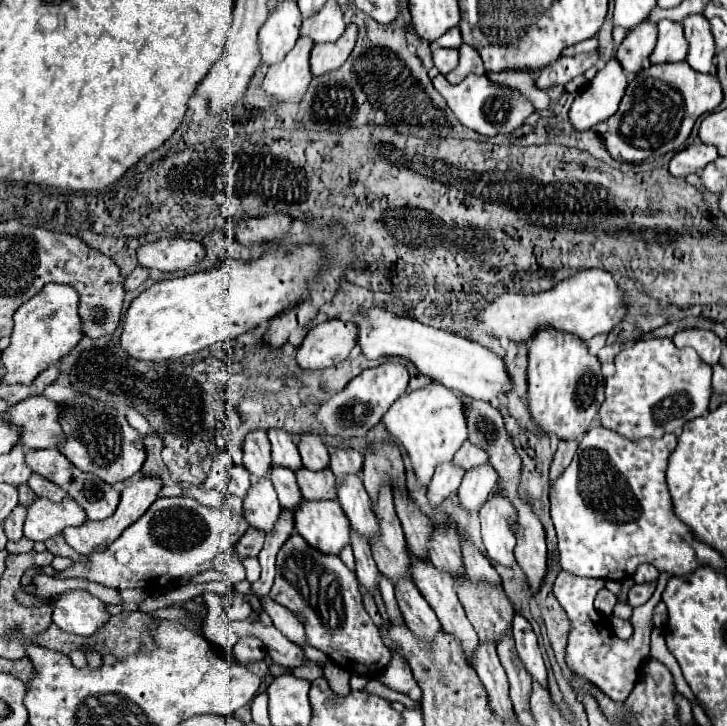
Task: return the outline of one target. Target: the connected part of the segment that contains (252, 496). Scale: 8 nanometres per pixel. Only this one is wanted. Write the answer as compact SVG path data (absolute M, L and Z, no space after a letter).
M259 478L251 484L251 490L243 500L243 516L255 530L261 530L263 534L273 532L281 516L281 506L269 478Z

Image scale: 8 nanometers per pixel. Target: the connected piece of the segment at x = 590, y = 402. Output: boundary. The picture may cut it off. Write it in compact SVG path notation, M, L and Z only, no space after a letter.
M541 330L531 342L529 350L529 390L527 390L527 408L531 420L543 434L553 434L559 440L581 442L589 432L593 420L597 420L603 394L603 376L601 364L595 356L589 354L585 342L573 338L573 334L557 334L557 330Z

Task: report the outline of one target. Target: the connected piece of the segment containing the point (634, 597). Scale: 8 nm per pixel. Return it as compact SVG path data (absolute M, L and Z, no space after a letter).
M653 584L653 586L633 586L633 588L629 590L629 604L631 604L633 608L645 604L645 602L653 596L655 586L657 586L657 584Z

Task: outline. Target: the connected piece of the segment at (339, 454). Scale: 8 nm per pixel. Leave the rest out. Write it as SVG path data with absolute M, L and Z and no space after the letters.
M333 450L331 454L331 470L335 476L339 474L361 474L363 456L355 450Z

